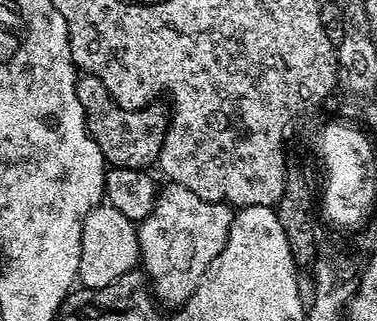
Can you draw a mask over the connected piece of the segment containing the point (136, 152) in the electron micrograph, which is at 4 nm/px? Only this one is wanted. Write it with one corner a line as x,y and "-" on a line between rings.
81,73
76,79
76,91
78,92
78,104
82,104
88,134
94,140
94,144
98,144
105,163
109,167
117,166
118,168
130,168
131,170
148,170
159,163
160,149
164,143
170,121
170,110
167,105
153,104
143,106
141,110
122,108
106,92
106,84
102,84
102,80
98,80
98,76
93,74

